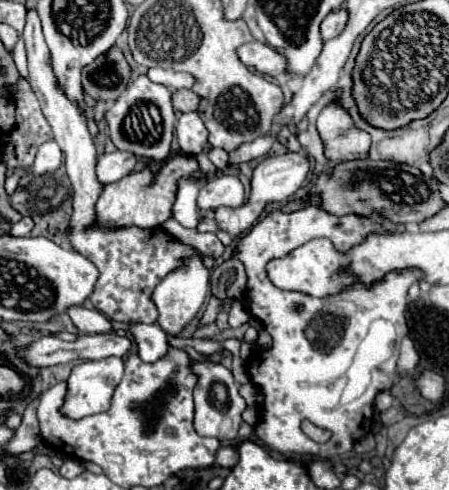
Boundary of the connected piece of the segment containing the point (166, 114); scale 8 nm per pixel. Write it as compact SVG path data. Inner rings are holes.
M141 75L135 81L131 81L127 85L125 93L121 93L121 97L113 103L113 107L105 109L105 121L109 125L111 141L119 151L133 153L139 161L145 161L145 165L161 163L169 157L169 149L171 149L171 141L173 141L173 129L175 129L175 113L173 113L173 105L171 105L171 91L159 83L149 81L147 75ZM147 105L155 105L159 115L161 115L163 131L161 131L161 137L157 141L147 141L147 133L149 133L149 127L145 125Z

